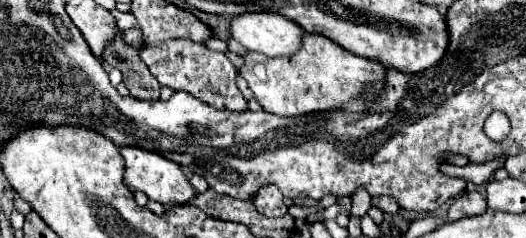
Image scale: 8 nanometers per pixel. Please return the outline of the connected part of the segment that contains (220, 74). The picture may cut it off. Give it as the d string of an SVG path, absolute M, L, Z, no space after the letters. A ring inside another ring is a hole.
M180 39L174 43L162 43L162 47L142 47L140 57L144 59L144 63L148 63L152 75L160 81L160 85L166 85L174 91L188 91L196 99L216 109L248 111L248 101L242 97L234 81L236 69L224 53L216 53L210 51L206 45L188 43Z

